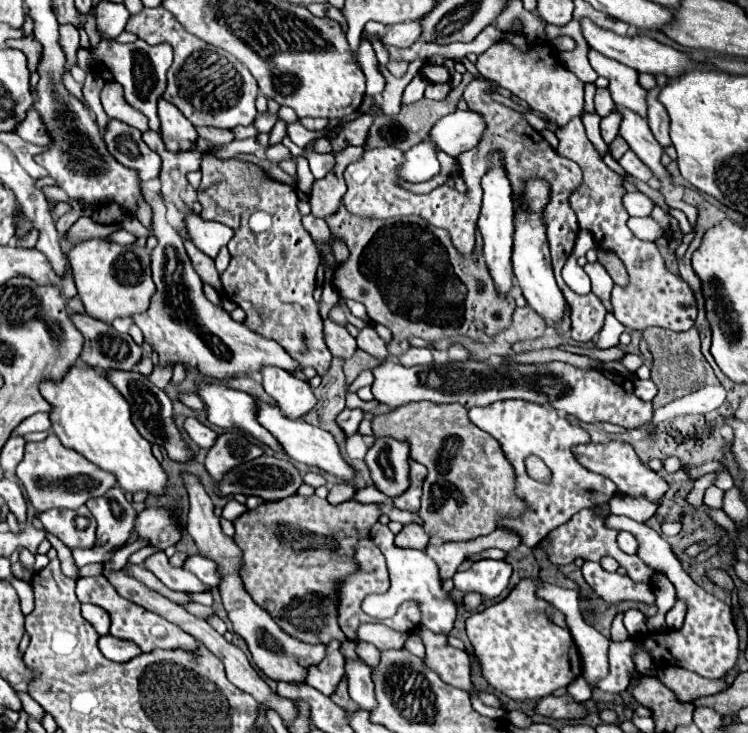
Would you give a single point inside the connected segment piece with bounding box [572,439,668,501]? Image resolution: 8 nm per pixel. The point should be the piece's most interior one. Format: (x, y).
(616, 460)

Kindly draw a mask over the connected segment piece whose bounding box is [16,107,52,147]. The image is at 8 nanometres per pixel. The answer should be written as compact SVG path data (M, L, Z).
M32 107L26 115L26 119L16 127L16 135L24 137L26 141L30 143L36 143L36 145L50 145L52 143L52 137L48 135L48 129L44 127L44 121L40 119L40 113L36 111L36 107Z

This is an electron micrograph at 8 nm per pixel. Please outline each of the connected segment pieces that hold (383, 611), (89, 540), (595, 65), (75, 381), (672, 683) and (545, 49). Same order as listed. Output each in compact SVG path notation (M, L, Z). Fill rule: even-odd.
M376 523L370 531L370 535L372 535L372 541L380 547L380 551L386 557L388 571L392 577L392 587L388 593L376 595L376 599L364 599L362 611L370 617L386 619L386 617L392 617L396 613L396 605L400 605L402 601L414 601L420 607L420 615L422 615L420 623L422 625L426 625L428 629L432 629L436 633L450 633L454 627L454 621L456 621L456 601L450 593L444 591L436 563L424 551L396 547L394 533L382 523Z
M80 507L76 511L72 509L50 509L38 515L44 529L54 533L66 547L76 549L76 547L94 547L96 545L96 519L88 511L88 507Z
M590 51L590 65L592 69L606 77L610 81L610 93L616 105L624 105L632 111L636 111L640 117L648 117L648 103L646 103L646 91L638 83L638 71L616 63L614 59L608 59L596 51Z
M74 363L62 379L42 379L40 393L52 405L52 431L60 437L64 447L74 449L100 469L116 475L118 485L130 493L142 489L156 495L164 493L166 473L154 459L150 451L152 445L134 427L128 401L106 379L104 371Z
M674 665L660 667L656 675L666 687L670 687L670 691L674 691L676 699L682 703L692 703L700 697L714 695L724 687L720 679L706 679L706 677L700 677L692 671L688 671L688 669L674 667Z
M498 41L488 51L478 55L476 69L482 77L500 83L500 87L524 99L534 111L548 115L558 127L566 125L572 117L582 115L584 111L584 83L560 63L548 43L536 43L526 53L520 53L516 47Z

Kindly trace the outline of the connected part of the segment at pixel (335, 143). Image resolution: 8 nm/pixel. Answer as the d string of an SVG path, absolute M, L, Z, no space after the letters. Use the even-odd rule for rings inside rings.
M362 113L354 121L348 121L340 129L340 133L330 141L332 143L332 149L334 151L342 151L348 145L364 145L366 135L368 135L368 129L372 125L372 119L374 117L370 113Z

